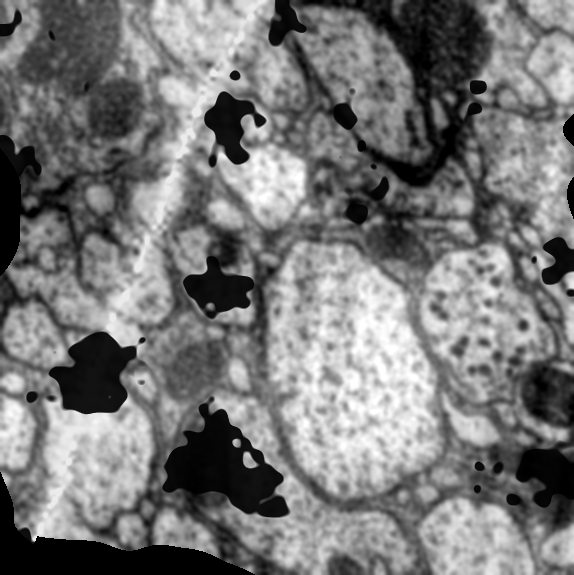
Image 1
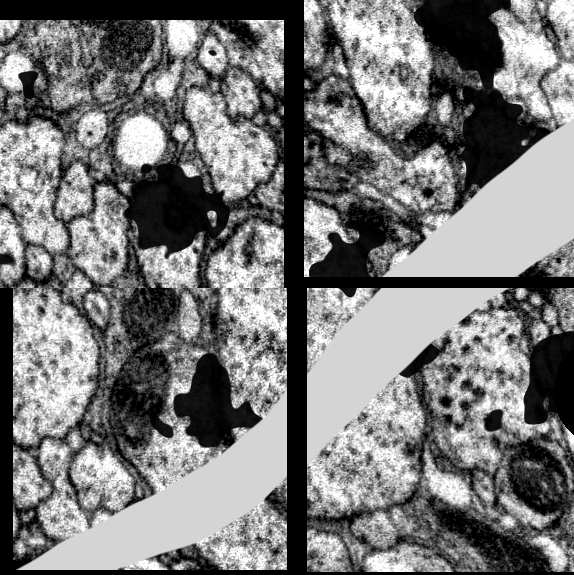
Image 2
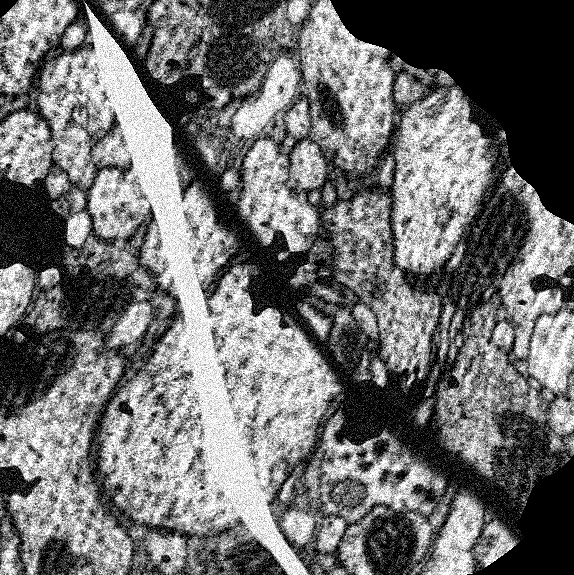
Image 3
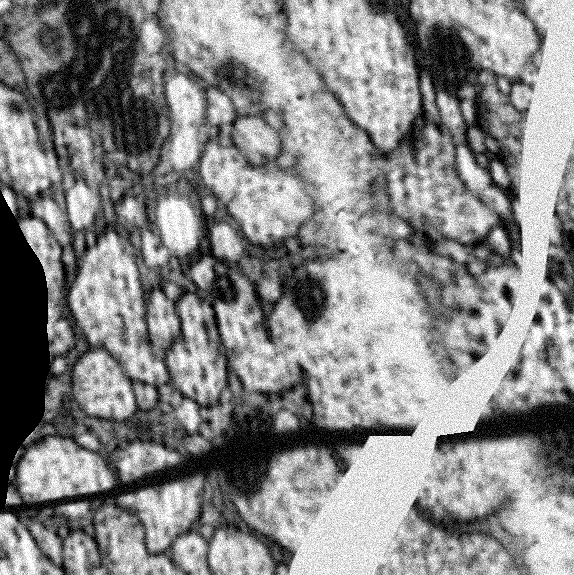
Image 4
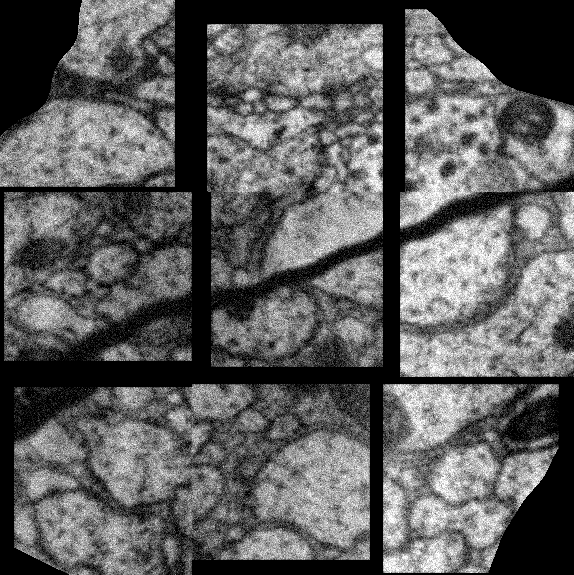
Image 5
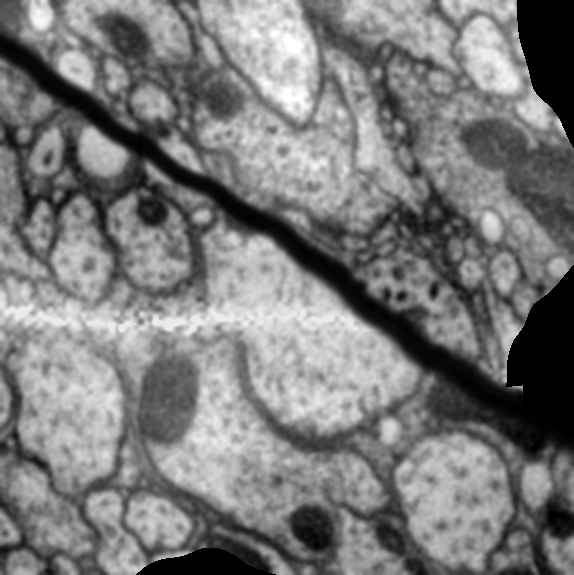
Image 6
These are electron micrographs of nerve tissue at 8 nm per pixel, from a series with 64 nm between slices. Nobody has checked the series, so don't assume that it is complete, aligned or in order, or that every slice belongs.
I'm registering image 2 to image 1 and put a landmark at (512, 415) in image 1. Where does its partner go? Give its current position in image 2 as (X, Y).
(490, 486)

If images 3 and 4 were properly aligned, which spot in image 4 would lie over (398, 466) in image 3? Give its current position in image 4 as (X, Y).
(565, 378)

